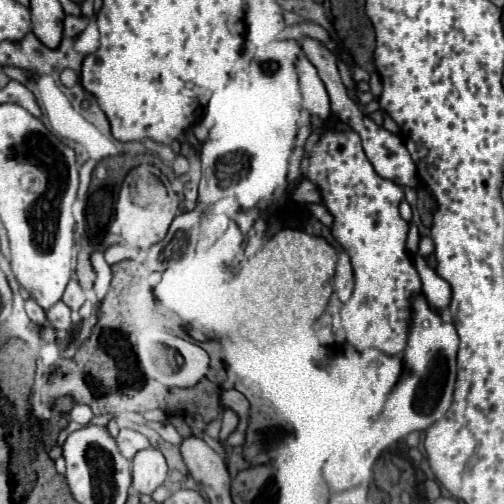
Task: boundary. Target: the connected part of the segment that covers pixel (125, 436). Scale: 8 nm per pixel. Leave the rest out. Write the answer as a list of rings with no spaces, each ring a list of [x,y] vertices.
[[[120,430],[120,434],[116,436],[116,444],[120,448],[120,454],[126,460],[132,460],[132,456],[136,452],[140,452],[140,450],[150,446],[150,442],[140,432],[134,432],[134,430]]]

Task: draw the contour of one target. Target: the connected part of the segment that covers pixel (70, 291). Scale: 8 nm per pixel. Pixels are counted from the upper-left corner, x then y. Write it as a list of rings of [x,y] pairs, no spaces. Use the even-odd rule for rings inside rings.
[[[72,278],[72,280],[68,282],[66,292],[64,292],[64,296],[62,296],[62,302],[68,304],[74,314],[76,314],[76,312],[80,310],[80,306],[84,304],[84,290],[80,288],[80,284],[78,284],[76,278]]]

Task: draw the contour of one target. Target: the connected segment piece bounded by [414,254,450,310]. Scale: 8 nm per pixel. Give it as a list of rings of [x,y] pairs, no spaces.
[[[420,254],[414,256],[414,266],[420,274],[422,280],[422,292],[428,300],[428,304],[434,310],[442,310],[450,304],[450,284],[446,280],[442,280],[432,268],[428,268],[428,264],[424,262],[424,258]]]

